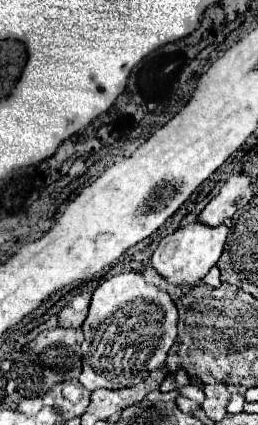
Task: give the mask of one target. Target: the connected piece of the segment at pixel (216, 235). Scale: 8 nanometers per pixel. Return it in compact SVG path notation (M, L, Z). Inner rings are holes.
M199 221L191 223L185 229L179 229L171 235L167 235L165 239L161 239L157 251L151 257L151 265L153 269L163 275L163 279L167 279L171 285L177 287L193 287L197 285L207 273L209 269L219 261L221 253L223 253L223 245L227 239L227 227L219 225L219 227L207 227Z

